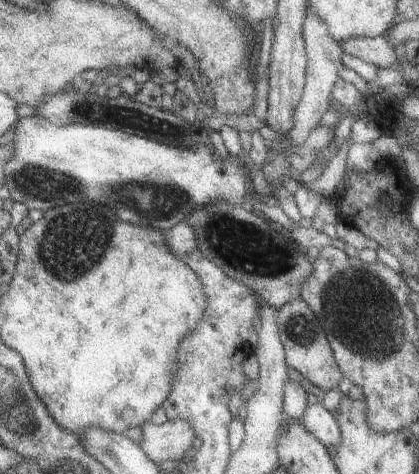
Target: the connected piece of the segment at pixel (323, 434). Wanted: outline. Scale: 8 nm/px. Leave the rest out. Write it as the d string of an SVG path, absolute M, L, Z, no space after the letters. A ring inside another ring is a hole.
M322 403L308 405L304 409L304 415L298 421L314 439L318 439L326 449L340 443L340 429L336 425L336 419L330 411L322 407Z

